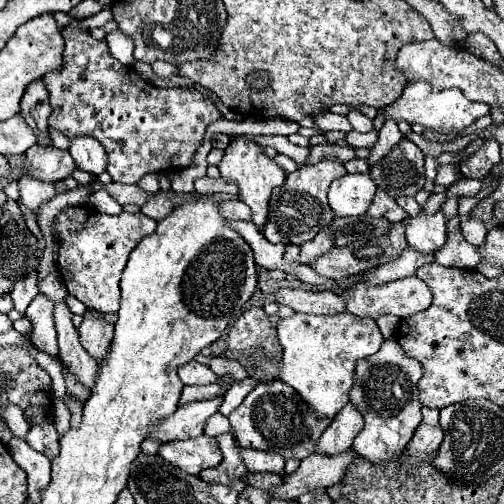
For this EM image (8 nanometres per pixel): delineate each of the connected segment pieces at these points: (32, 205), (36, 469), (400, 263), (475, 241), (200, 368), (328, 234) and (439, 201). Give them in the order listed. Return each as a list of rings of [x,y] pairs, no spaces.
[[[22,176],[22,178],[18,180],[18,188],[20,188],[20,202],[22,202],[30,212],[34,212],[34,218],[36,218],[36,220],[38,220],[38,210],[40,210],[40,206],[56,196],[54,184],[42,182],[42,180],[32,178],[32,176]]]
[[[12,438],[8,442],[12,458],[26,470],[28,474],[28,494],[40,494],[50,482],[50,460],[32,450],[22,438]]]
[[[412,246],[404,248],[404,252],[400,252],[396,258],[392,258],[390,262],[378,266],[376,270],[370,270],[366,274],[366,280],[368,282],[392,282],[392,280],[398,280],[398,278],[406,278],[406,276],[414,276],[416,270],[424,264],[432,264],[434,262],[434,256],[436,252],[430,252],[430,254],[424,254],[424,252],[418,252],[414,250]]]
[[[472,218],[468,222],[461,223],[460,227],[465,240],[472,245],[480,247],[485,242],[487,230],[480,220]]]
[[[196,360],[184,364],[178,370],[178,376],[184,384],[194,384],[194,386],[206,386],[206,384],[214,384],[218,380],[218,376],[206,364],[200,364]]]
[[[324,228],[314,240],[310,240],[310,242],[306,242],[306,244],[300,246],[300,250],[302,250],[302,252],[300,252],[300,262],[302,262],[302,264],[310,264],[310,260],[314,260],[316,256],[328,252],[328,248],[334,246],[332,240],[334,240],[332,230],[330,230],[330,228]]]
[[[440,192],[440,194],[432,194],[430,198],[428,198],[428,202],[426,202],[426,206],[422,208],[426,214],[434,214],[442,204],[444,204],[444,200],[446,200],[446,192]]]

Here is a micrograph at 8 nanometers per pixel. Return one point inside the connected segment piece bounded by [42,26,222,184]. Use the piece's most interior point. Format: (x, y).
(143, 129)

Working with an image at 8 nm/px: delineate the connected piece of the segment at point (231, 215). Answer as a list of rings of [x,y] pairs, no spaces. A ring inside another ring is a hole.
[[[226,200],[226,202],[222,202],[220,214],[226,220],[252,220],[252,212],[242,200]]]

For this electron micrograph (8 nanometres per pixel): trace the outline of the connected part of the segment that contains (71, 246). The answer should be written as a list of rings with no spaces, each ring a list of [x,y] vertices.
[[[68,206],[52,222],[58,236],[58,272],[68,292],[76,296],[86,308],[102,314],[116,314],[120,308],[120,274],[136,244],[152,234],[156,220],[138,212],[122,212],[118,216],[100,214],[88,206]]]

